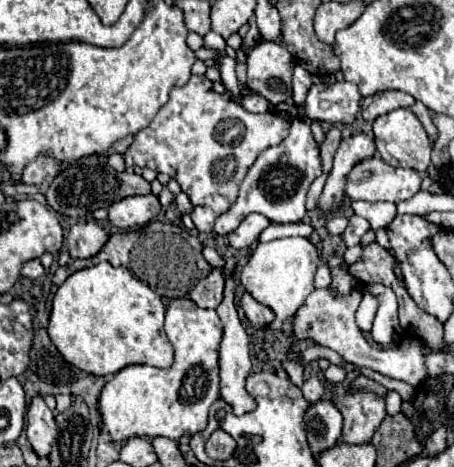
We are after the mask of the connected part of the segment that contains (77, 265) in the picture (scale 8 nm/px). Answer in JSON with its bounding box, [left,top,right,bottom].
[53,221,213,299]

